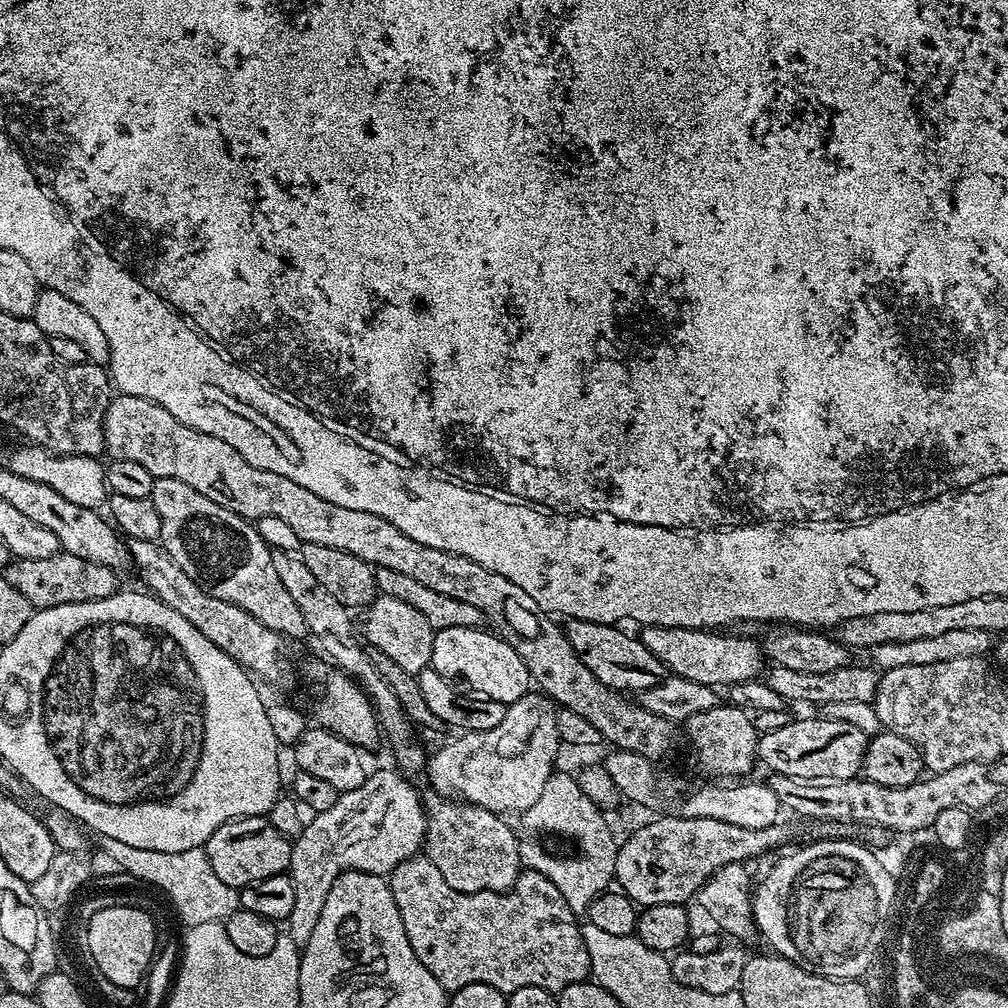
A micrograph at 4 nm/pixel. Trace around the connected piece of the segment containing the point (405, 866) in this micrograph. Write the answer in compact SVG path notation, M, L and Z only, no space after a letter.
M417 854L399 864L387 877L387 881L392 888L394 902L398 906L398 914L402 918L402 926L406 930L406 938L410 942L414 954L422 962L422 966L426 966L426 970L430 970L430 974L434 974L434 978L438 978L445 993L456 992L462 986L485 984L494 986L499 992L505 994L510 994L514 990L522 990L522 986L542 986L547 992L559 994L564 991L566 986L589 979L593 963L588 956L588 942L585 933L580 933L580 924L576 921L579 920L577 913L572 912L566 898L558 892L558 886L554 886L554 882L550 882L550 878L546 878L538 872L521 871L520 877L516 879L516 885L510 892L459 892L454 890L454 886L450 886L450 882L446 882L446 878L442 878L442 870L438 870L438 866L434 866L434 862L430 862L423 854Z

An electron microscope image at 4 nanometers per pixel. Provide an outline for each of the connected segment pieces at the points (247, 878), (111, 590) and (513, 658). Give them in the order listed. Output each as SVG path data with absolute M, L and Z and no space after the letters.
M244 816L218 826L202 847L210 858L210 866L214 866L214 874L218 874L226 886L239 890L262 878L285 875L290 866L292 840L278 834L264 816Z
M61 550L50 558L12 558L3 565L2 575L18 594L23 594L33 609L53 608L74 602L94 602L110 598L118 590L116 584L117 569L107 568L98 562L78 558L74 554Z
M451 628L436 632L430 666L438 670L442 678L463 686L469 693L506 705L516 703L530 692L526 662L520 657L520 649L515 643L495 631L488 631L484 628Z

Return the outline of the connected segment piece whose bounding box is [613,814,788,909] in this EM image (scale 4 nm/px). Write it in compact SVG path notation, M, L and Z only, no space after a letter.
M679 814L660 816L641 828L636 828L628 838L617 847L615 858L615 874L613 879L617 887L630 897L633 904L641 909L655 904L683 904L687 905L688 892L699 893L701 886L716 872L721 872L731 864L744 864L779 844L788 840L788 832L774 823L762 830L747 829L746 826L734 826L730 822L718 822L718 818L685 818Z

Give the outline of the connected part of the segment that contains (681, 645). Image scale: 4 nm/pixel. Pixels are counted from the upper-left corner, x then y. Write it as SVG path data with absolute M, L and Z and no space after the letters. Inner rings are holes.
M644 626L639 630L641 632L638 632L638 639L644 643L646 650L650 650L650 654L663 661L671 675L713 686L746 683L761 675L759 672L762 648L757 641L730 637L720 630L699 628Z

